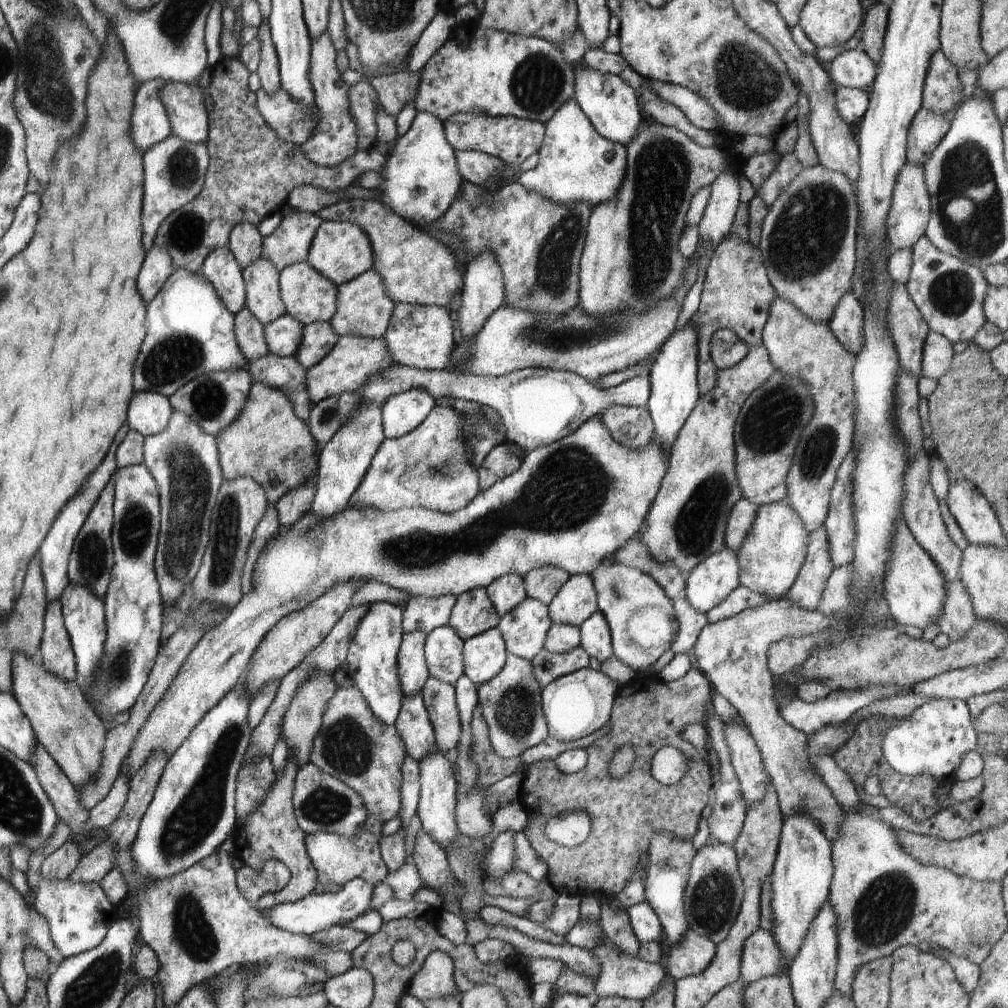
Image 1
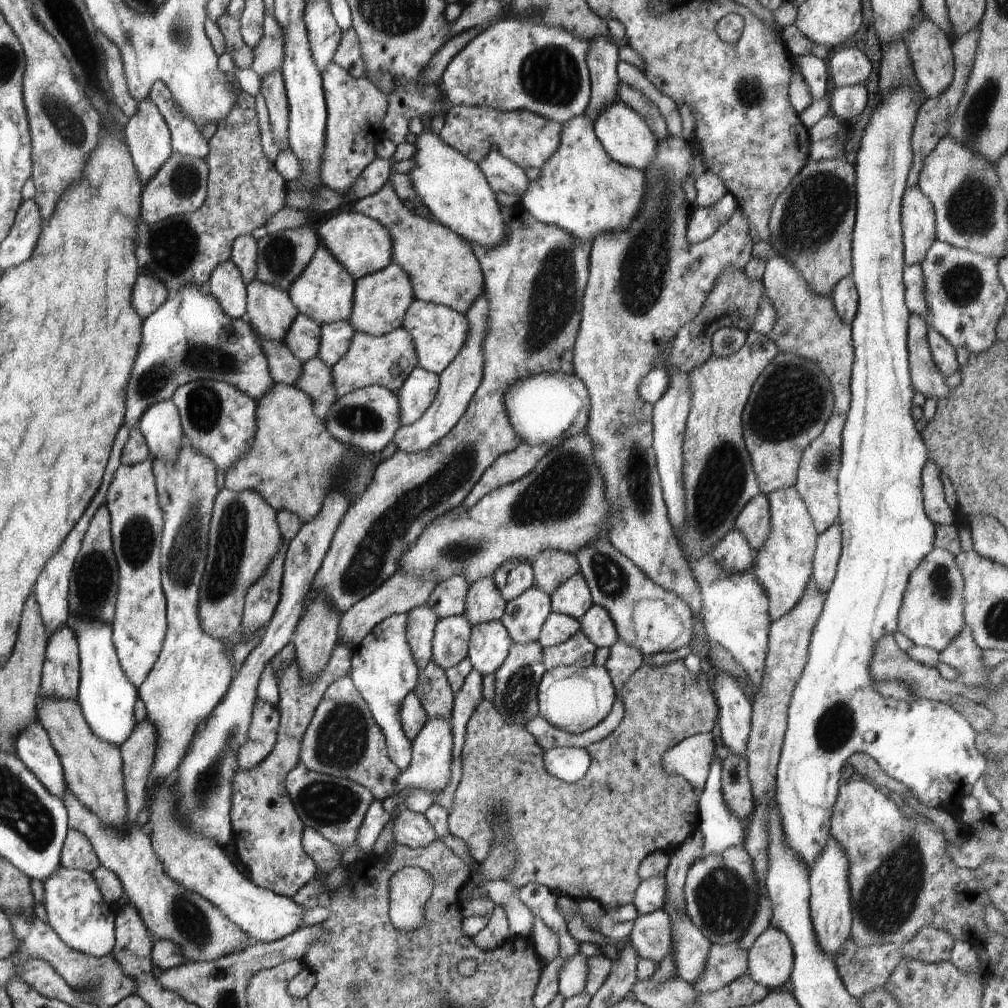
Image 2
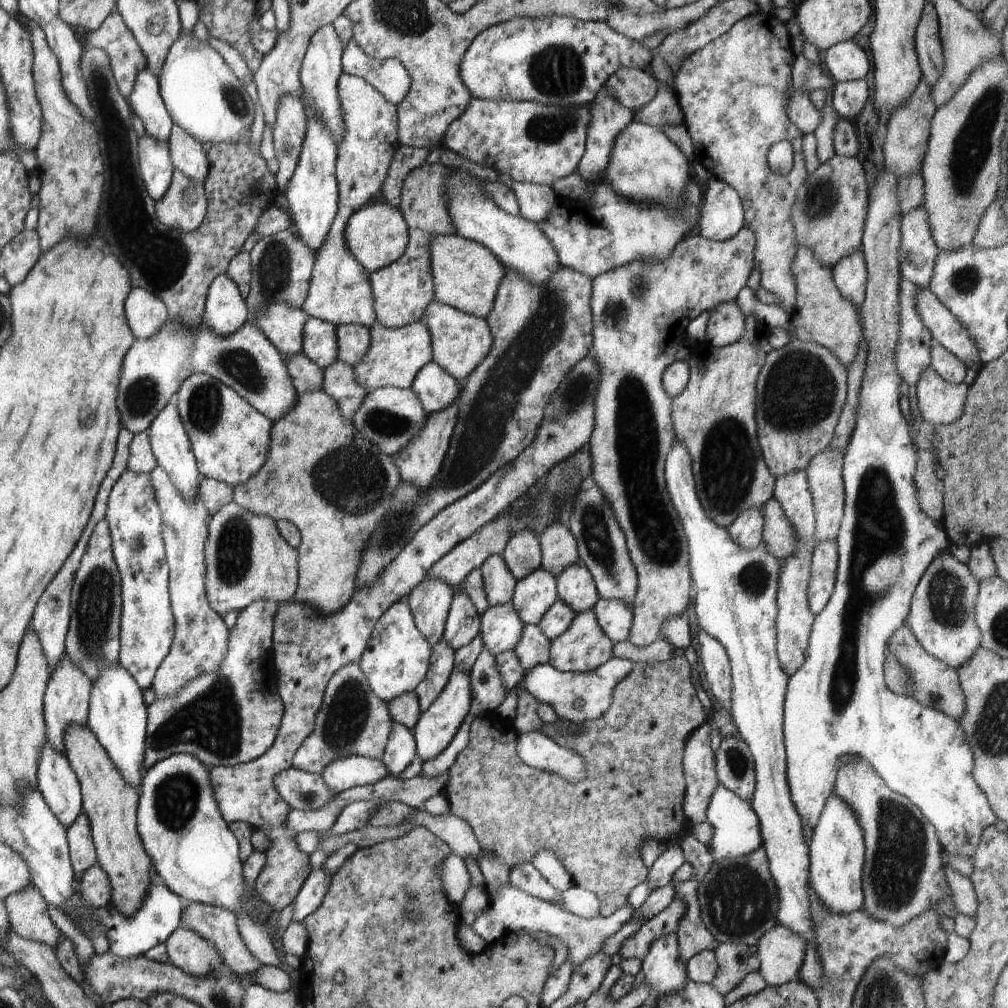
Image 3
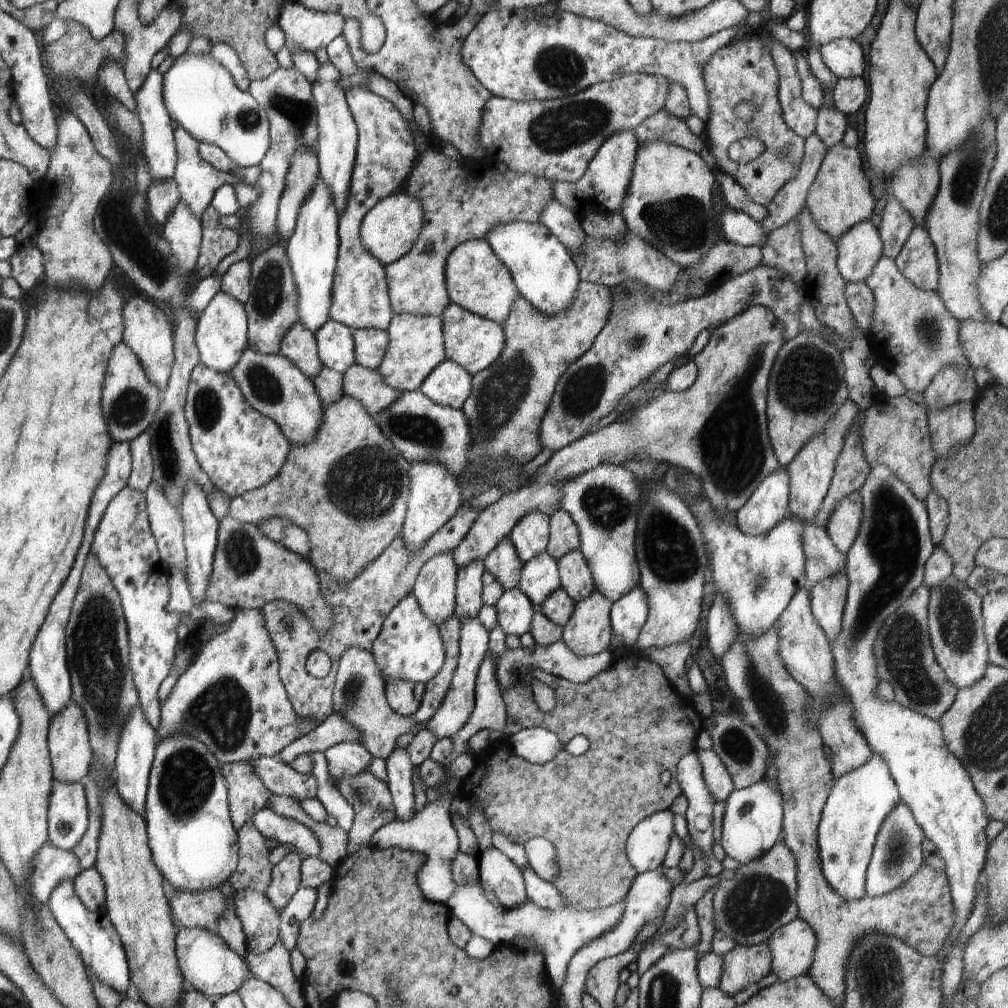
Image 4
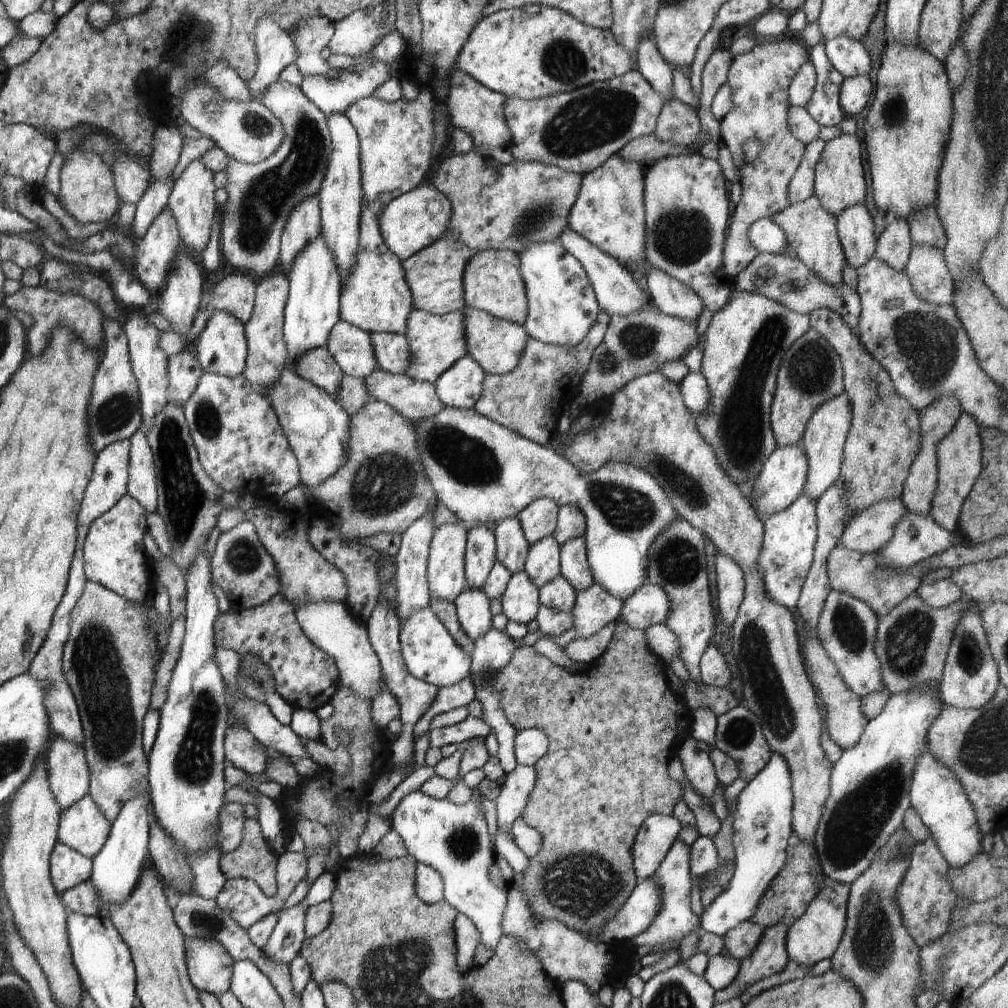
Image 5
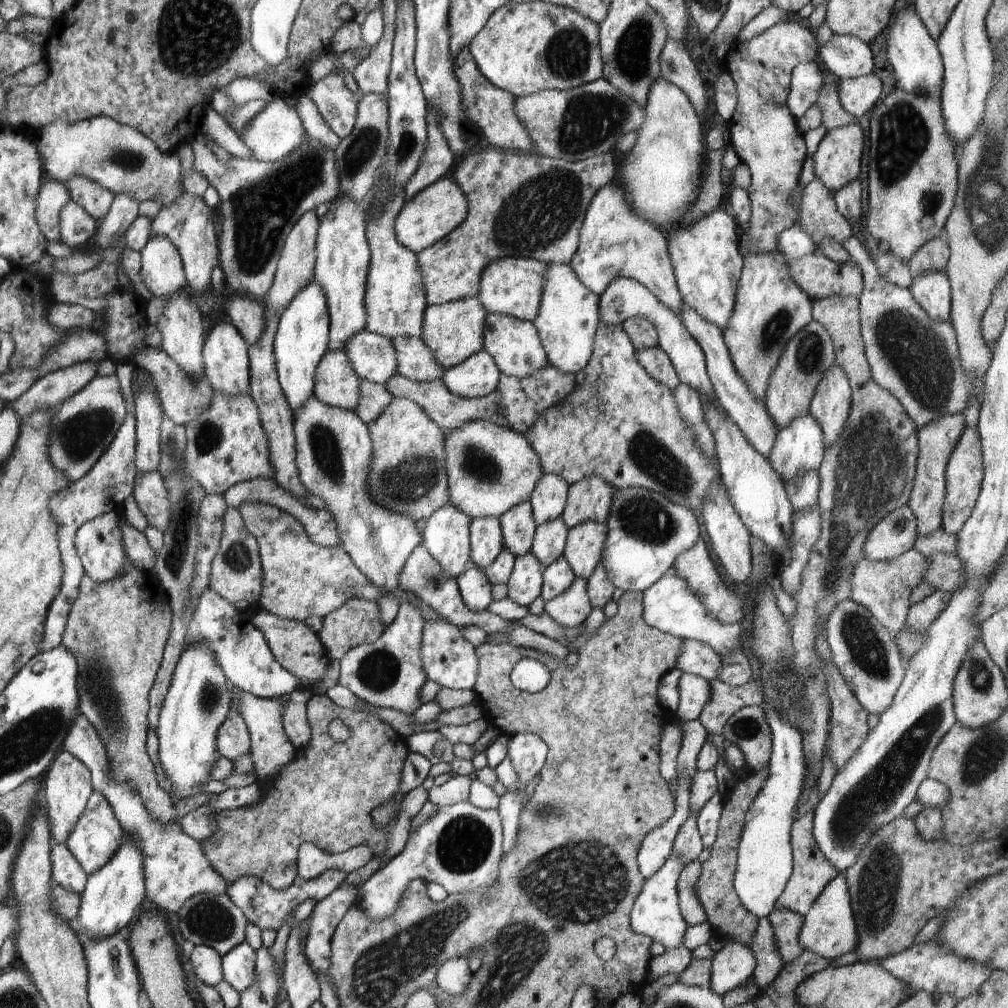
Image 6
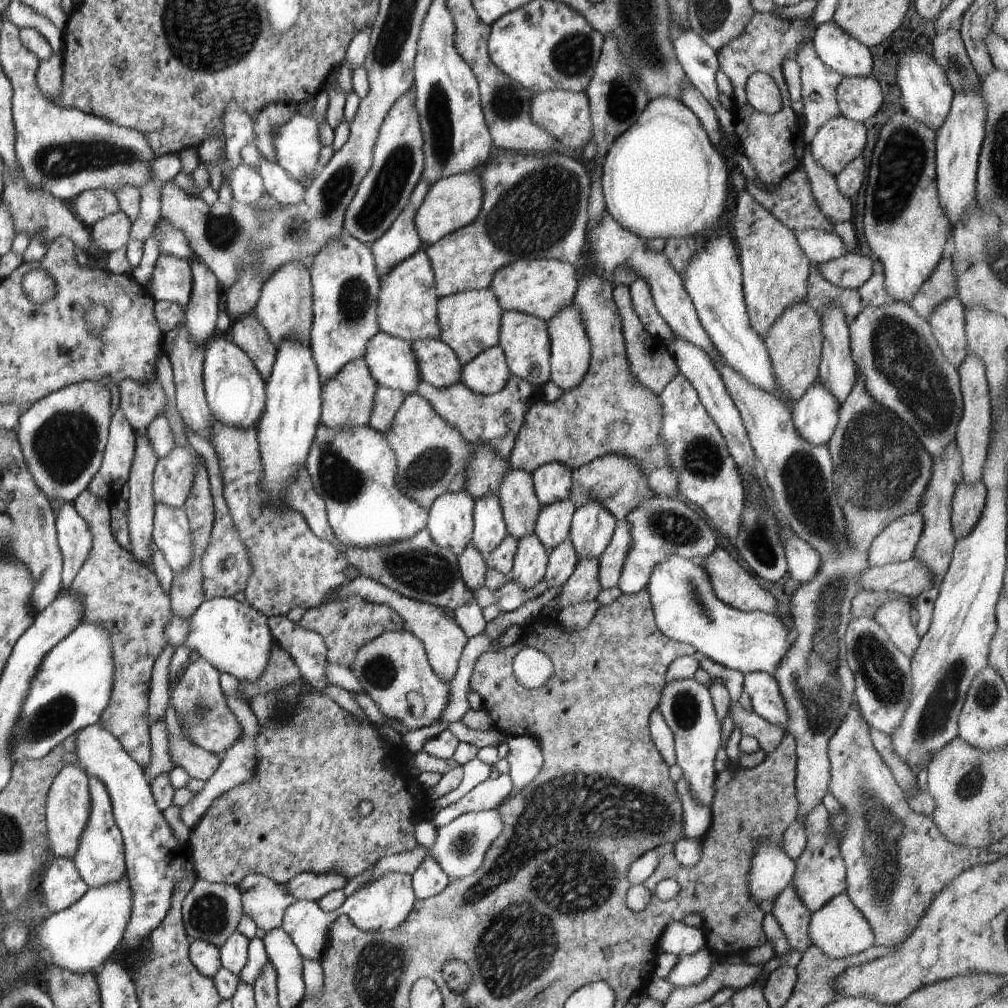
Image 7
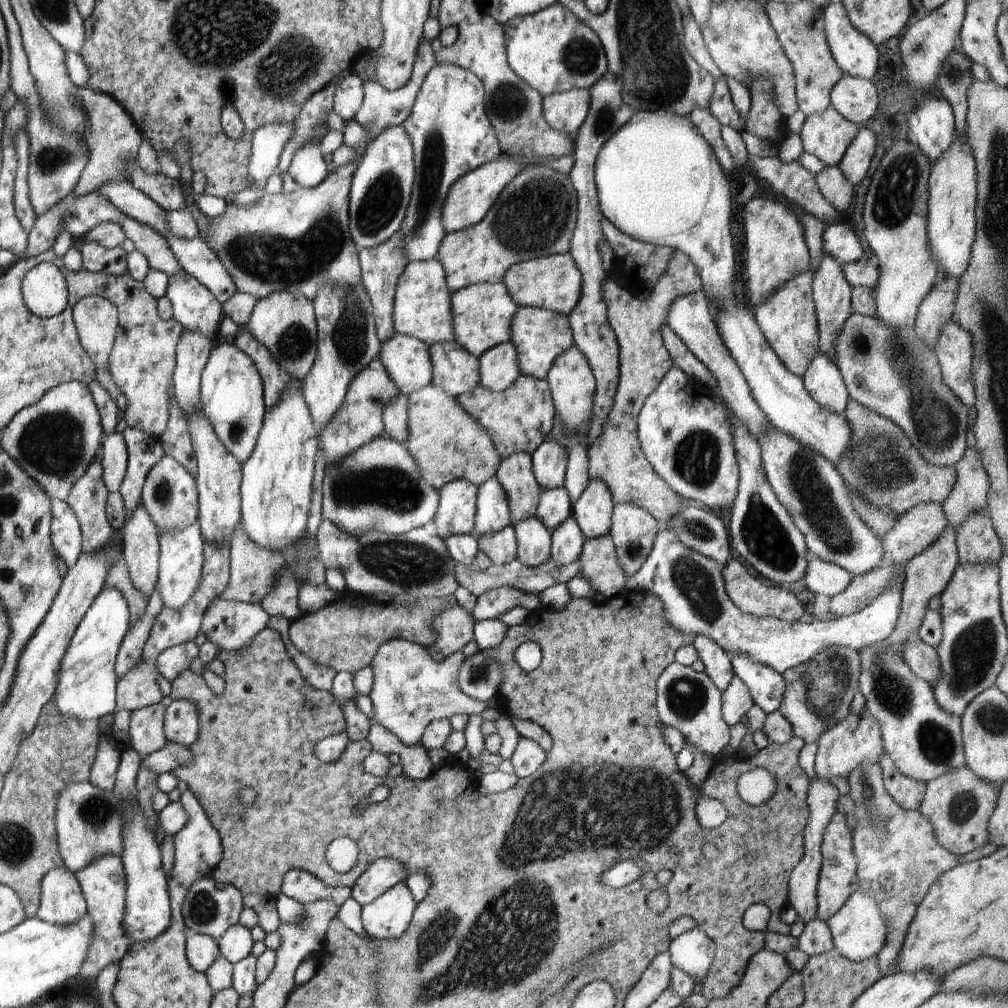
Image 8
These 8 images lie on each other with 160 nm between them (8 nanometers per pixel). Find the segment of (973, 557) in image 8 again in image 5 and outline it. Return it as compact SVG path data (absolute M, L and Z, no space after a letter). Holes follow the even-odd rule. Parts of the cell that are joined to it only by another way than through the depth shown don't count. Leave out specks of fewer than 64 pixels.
M963 412L958 417L953 429L944 438L941 438L936 445L938 482L931 500L929 514L949 533L958 532L957 522L960 509L982 470L983 442L980 429L977 420L967 412Z

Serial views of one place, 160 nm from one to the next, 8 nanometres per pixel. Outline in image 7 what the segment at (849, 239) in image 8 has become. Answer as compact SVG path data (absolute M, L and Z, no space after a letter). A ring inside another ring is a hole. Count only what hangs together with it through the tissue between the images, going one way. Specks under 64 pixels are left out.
M807 229L796 232L796 242L810 262L822 265L830 260L844 258L848 254L844 240L835 231Z

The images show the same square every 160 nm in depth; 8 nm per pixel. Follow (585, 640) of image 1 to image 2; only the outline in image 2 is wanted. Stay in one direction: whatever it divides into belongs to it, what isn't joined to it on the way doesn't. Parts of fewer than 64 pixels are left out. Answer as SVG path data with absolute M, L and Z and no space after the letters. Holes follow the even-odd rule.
M593 604L586 614L577 620L581 631L594 643L597 649L610 648L619 640L616 627L607 610Z

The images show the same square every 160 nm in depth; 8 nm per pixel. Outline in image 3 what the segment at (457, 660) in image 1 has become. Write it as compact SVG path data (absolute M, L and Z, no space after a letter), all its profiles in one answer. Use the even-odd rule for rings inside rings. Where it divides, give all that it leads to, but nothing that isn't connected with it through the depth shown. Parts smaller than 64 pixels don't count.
M457 585L446 620L444 640L456 651L471 644L480 634L480 618L470 594L462 585Z

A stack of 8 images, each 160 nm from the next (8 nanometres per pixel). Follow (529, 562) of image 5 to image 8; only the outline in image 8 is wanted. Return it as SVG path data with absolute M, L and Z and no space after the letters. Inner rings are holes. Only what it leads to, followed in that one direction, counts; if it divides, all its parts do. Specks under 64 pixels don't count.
M564 487L541 490L535 516L548 530L558 528L570 514L573 514L573 504Z

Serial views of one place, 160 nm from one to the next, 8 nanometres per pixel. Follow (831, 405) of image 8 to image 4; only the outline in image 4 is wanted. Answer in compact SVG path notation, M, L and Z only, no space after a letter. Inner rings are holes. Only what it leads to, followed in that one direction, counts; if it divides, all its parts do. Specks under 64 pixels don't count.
M779 466L779 469L767 476L764 482L750 495L748 502L740 510L737 510L735 514L737 529L749 537L766 534L790 514L788 503L789 473L787 467Z

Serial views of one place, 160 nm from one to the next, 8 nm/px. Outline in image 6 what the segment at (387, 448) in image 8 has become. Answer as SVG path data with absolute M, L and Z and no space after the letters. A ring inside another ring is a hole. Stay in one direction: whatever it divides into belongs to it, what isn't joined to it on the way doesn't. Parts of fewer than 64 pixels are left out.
M310 397L309 401L305 402L303 407L299 408L297 413L293 414L293 433L295 440L295 463L299 472L299 477L301 483L306 487L306 490L310 494L314 494L318 496L318 498L322 498L326 503L326 510L328 511L330 516L334 517L336 521L337 531L339 532L339 539L341 540L341 546L346 551L346 554L350 555L350 558L354 561L354 564L362 571L362 574L366 575L366 578L370 579L370 582L374 583L374 586L377 586L379 589L383 589L385 595L382 595L376 604L379 606L379 619L383 624L383 630L385 631L396 618L399 602L396 600L395 592L400 589L399 586L399 578L401 572L403 571L403 566L405 562L408 560L412 551L416 548L416 546L422 544L421 534L418 534L418 530L416 530L416 523L407 516L396 514L395 512L386 510L385 508L376 506L369 497L369 491L366 490L366 475L369 472L369 466L371 465L372 458L372 439L365 422L362 422L362 419L355 413L355 411L349 411L344 409L339 409L330 405L327 405L325 402L322 402L319 398Z

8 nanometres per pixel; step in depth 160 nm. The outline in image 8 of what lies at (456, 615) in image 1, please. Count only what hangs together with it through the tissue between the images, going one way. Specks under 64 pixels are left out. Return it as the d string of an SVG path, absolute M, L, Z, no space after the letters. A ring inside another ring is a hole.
M526 452L510 454L501 460L495 476L508 498L511 526L535 516L542 489L533 474L531 455Z

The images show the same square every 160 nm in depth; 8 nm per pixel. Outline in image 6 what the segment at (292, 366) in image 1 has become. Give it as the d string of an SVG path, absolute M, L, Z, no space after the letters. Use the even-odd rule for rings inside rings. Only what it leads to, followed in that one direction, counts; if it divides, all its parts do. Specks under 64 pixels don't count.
M398 373L390 377L386 382L383 382L383 385L393 397L410 399L418 404L418 406L421 406L426 416L444 431L460 428L470 421L481 420L490 421L509 428L507 420L501 415L500 395L497 390L482 398L464 399L452 394L446 388L442 378L432 379L430 382L416 382Z

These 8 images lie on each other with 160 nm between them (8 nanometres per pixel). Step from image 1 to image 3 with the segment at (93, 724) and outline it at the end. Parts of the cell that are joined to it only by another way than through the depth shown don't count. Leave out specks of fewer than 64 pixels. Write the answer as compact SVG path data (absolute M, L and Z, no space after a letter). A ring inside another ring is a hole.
M66 726L66 730L64 754L80 782L82 808L90 818L97 865L104 870L110 882L114 910L124 916L132 916L142 906L146 890L150 890L152 866L137 832L138 791L130 788L126 780L122 780L122 774L87 726Z

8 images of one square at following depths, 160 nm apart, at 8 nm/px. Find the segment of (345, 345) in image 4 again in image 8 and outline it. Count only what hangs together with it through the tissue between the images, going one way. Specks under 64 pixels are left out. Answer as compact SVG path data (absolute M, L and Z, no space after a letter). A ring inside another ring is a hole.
M396 333L380 346L382 366L402 395L408 396L432 383L430 345L426 342Z

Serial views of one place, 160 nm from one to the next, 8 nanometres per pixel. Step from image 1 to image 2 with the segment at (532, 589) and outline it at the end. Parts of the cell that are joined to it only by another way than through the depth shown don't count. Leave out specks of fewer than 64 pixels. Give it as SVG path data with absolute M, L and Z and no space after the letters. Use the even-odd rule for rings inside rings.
M542 551L532 562L534 587L538 587L546 594L551 594L566 579L579 572L576 555L555 551Z

